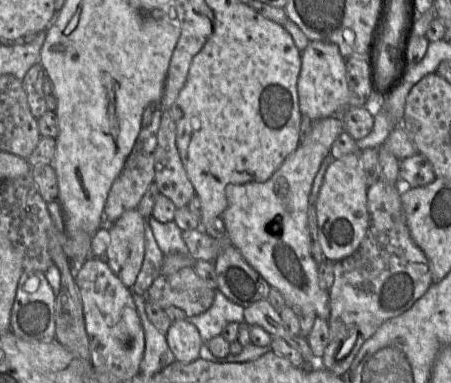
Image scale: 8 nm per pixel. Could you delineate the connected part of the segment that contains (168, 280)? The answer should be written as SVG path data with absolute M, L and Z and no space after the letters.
M184 267L170 275L159 275L145 295L145 299L159 305L163 310L174 306L184 311L187 318L207 311L215 297L215 290L198 276L193 267Z

